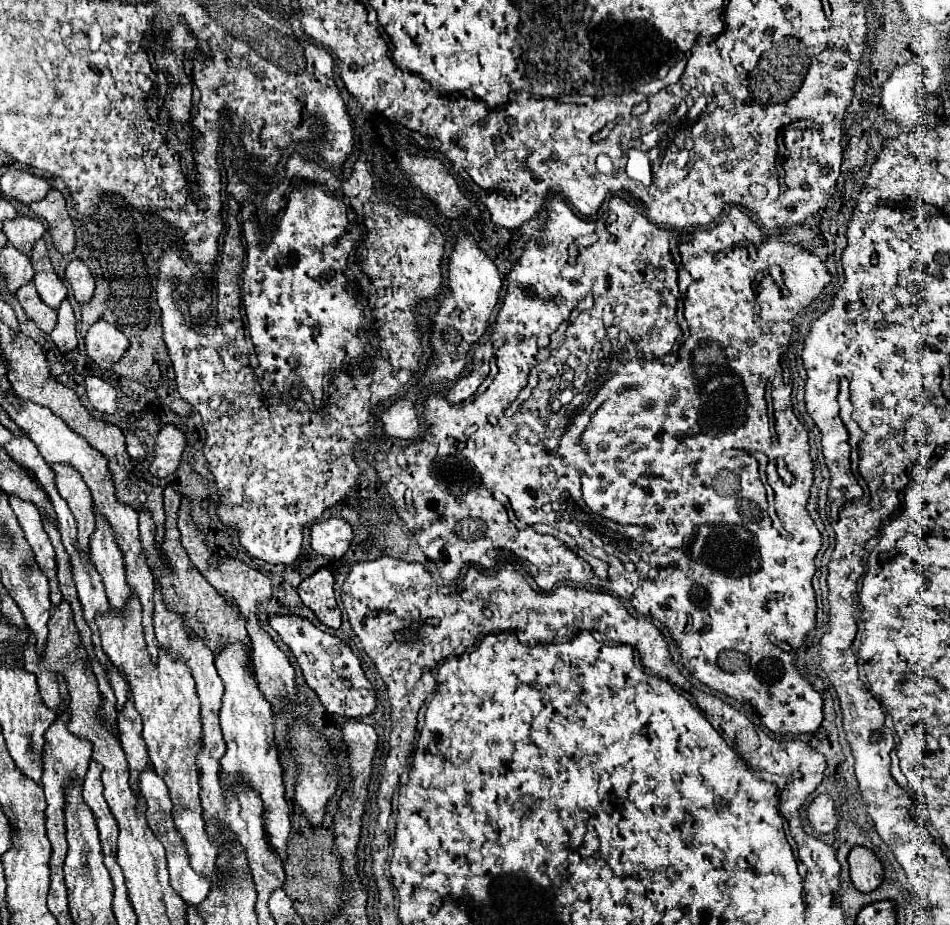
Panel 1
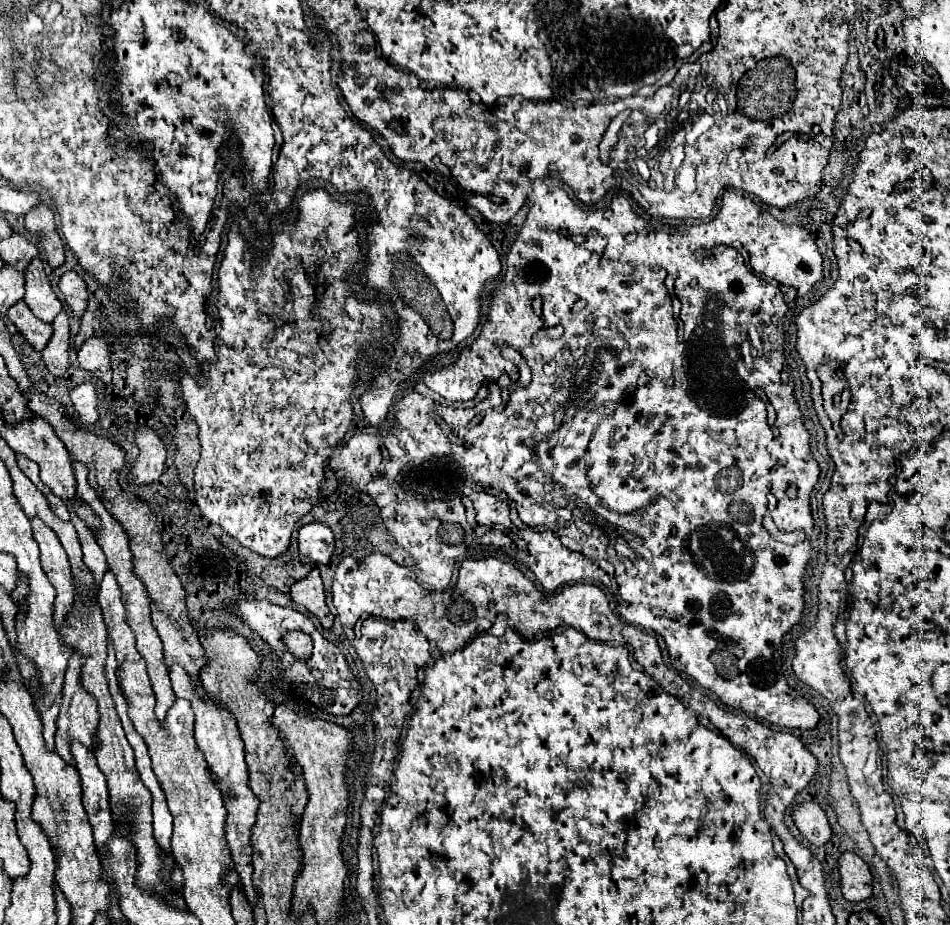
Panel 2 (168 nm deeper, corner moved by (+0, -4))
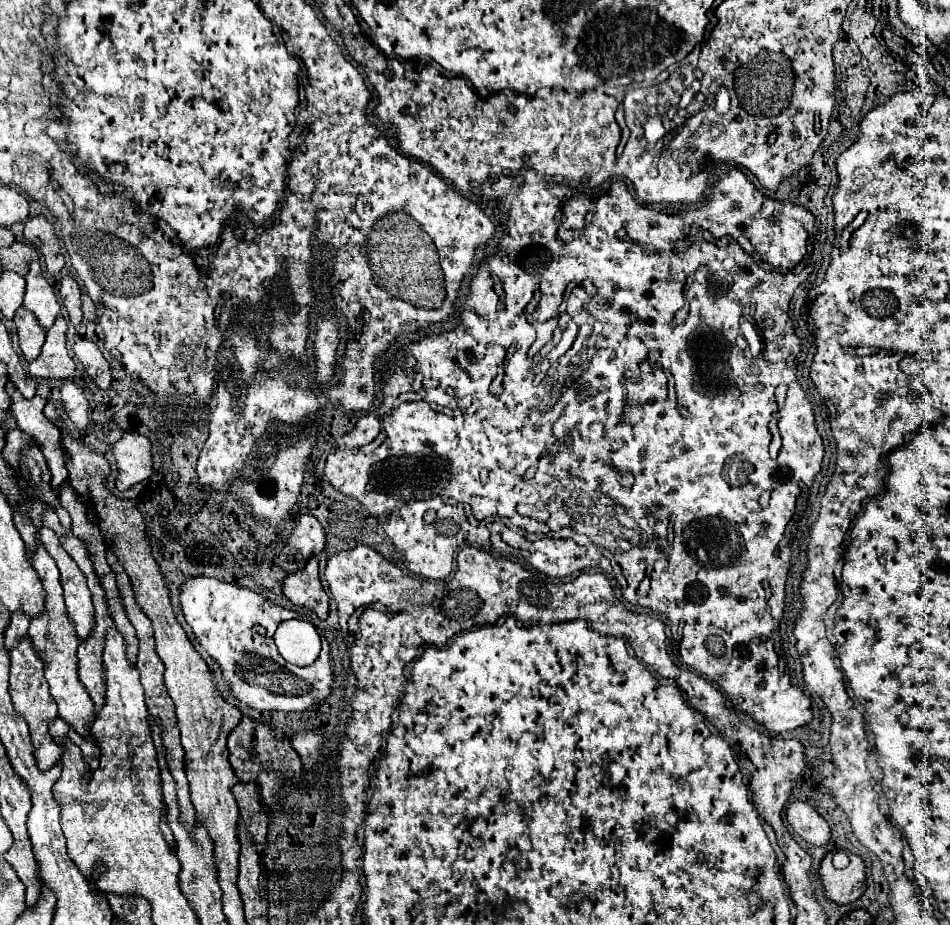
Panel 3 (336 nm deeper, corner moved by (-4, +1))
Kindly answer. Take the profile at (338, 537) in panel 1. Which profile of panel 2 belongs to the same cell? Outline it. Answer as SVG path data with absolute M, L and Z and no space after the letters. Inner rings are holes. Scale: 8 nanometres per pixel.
M308 523L298 531L298 551L302 563L330 563L334 553L334 533L324 523Z

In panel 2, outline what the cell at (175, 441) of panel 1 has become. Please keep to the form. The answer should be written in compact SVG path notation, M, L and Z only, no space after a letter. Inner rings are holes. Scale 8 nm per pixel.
M140 427L136 431L136 445L140 447L140 457L132 467L134 483L146 485L158 481L160 475L164 473L166 455L168 455L164 441L150 427Z

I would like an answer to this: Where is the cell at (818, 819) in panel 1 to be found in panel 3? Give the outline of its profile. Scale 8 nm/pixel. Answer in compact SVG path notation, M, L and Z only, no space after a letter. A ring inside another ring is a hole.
M792 802L786 810L786 820L794 832L812 846L824 846L830 840L828 822L806 802Z

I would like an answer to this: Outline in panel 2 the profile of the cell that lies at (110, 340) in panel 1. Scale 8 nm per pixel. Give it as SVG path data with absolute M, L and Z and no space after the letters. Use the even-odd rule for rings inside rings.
M90 337L78 351L80 365L94 373L104 383L110 383L112 379L112 365L110 365L110 353L108 343L104 337Z

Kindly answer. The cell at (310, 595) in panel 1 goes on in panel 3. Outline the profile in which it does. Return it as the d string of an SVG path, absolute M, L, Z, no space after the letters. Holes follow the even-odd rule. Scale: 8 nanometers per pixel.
M312 556L306 568L294 574L288 574L282 582L284 596L294 604L306 610L312 610L320 620L328 616L328 596L320 584L318 576L318 558Z

